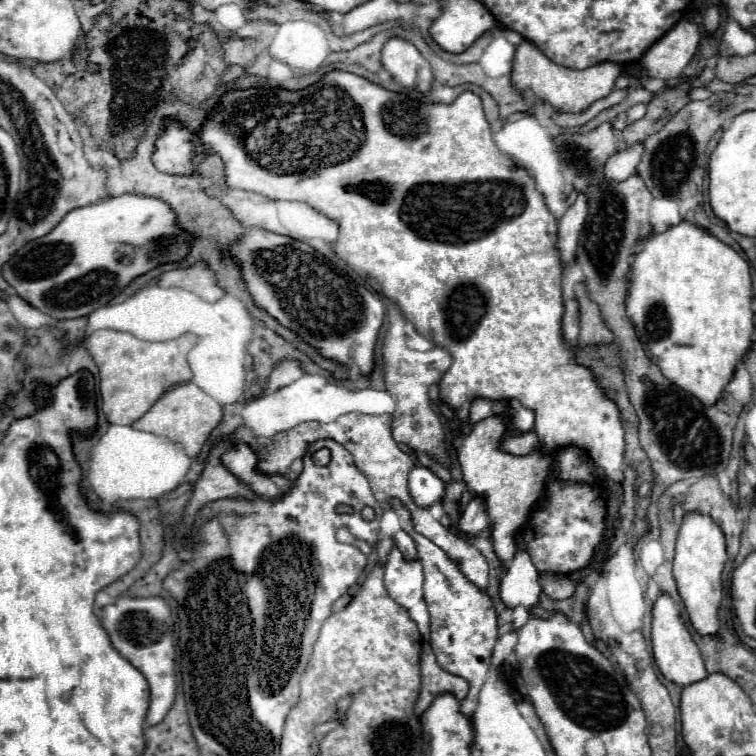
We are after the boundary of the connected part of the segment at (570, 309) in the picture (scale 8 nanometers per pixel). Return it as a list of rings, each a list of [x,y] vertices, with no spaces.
[[[565,301],[565,313],[563,313],[563,321],[561,321],[561,327],[563,327],[563,337],[565,341],[573,341],[579,333],[579,317],[577,317],[577,301]]]

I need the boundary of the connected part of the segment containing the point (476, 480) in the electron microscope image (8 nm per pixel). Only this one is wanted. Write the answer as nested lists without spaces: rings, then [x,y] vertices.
[[[489,417],[473,425],[473,431],[469,435],[461,435],[455,439],[463,479],[467,483],[469,493],[471,495],[485,493],[485,501],[489,501],[489,517],[493,519],[491,537],[495,553],[503,561],[503,565],[507,565],[513,559],[513,553],[517,551],[515,535],[519,535],[525,529],[537,501],[545,493],[545,483],[551,475],[549,457],[515,457],[501,453],[497,449],[499,441],[507,431],[505,425],[507,425],[505,419]]]

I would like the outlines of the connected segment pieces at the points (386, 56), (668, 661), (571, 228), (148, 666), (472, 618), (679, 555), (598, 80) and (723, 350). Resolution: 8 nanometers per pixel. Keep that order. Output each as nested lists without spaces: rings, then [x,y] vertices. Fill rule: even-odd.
[[[391,37],[383,45],[381,63],[403,87],[419,89],[421,93],[427,93],[431,89],[431,67],[411,41],[403,37]]]
[[[661,593],[653,605],[653,621],[651,621],[651,645],[653,645],[653,655],[655,655],[655,661],[661,669],[661,673],[675,681],[677,685],[685,687],[689,683],[695,683],[695,681],[701,681],[707,677],[707,671],[705,671],[705,665],[703,665],[703,659],[701,659],[701,653],[699,653],[699,647],[695,645],[691,633],[687,631],[687,625],[677,609],[677,605],[673,603],[673,599],[665,593]]]
[[[579,195],[577,201],[567,209],[567,213],[559,219],[559,229],[557,229],[557,241],[555,247],[559,251],[561,257],[561,265],[565,267],[569,261],[573,261],[575,257],[575,249],[577,249],[577,237],[579,231],[585,223],[585,209],[587,209],[587,201],[585,195]]]
[[[121,595],[113,603],[103,607],[100,620],[113,641],[113,647],[147,677],[151,689],[147,725],[157,725],[157,721],[161,721],[161,717],[165,717],[165,713],[171,709],[177,691],[175,643],[173,643],[175,621],[171,605],[163,597]]]
[[[391,501],[395,507],[395,513],[399,515],[403,531],[407,531],[419,551],[419,561],[423,563],[423,573],[425,573],[425,603],[429,607],[431,615],[431,647],[437,657],[437,663],[453,675],[463,677],[469,683],[469,693],[465,699],[459,701],[459,711],[465,717],[473,717],[477,709],[477,697],[481,691],[481,685],[485,683],[487,671],[491,667],[491,651],[497,641],[497,615],[491,603],[491,597],[487,593],[481,593],[479,589],[473,589],[469,581],[465,581],[465,575],[433,545],[427,537],[421,537],[419,533],[413,533],[413,525],[409,525],[409,511],[399,503]]]
[[[689,511],[683,515],[677,543],[675,543],[675,561],[673,561],[673,577],[677,581],[679,595],[685,603],[689,619],[699,633],[713,633],[719,625],[719,603],[723,597],[721,589],[721,573],[727,561],[725,551],[725,535],[721,527],[703,513]]]
[[[523,39],[521,45],[517,45],[515,63],[513,63],[513,85],[517,89],[531,89],[537,97],[551,103],[555,111],[571,111],[577,113],[581,109],[587,109],[593,101],[599,97],[605,97],[614,88],[616,78],[620,75],[620,66],[612,62],[602,62],[587,69],[569,69],[563,65],[553,63],[549,57],[545,57],[531,41]]]
[[[683,219],[663,233],[649,233],[641,239],[641,247],[631,263],[625,309],[645,353],[649,353],[651,361],[657,361],[661,373],[675,385],[681,385],[681,389],[693,393],[703,405],[713,405],[733,377],[735,365],[751,347],[755,329],[751,295],[749,263],[733,247]]]

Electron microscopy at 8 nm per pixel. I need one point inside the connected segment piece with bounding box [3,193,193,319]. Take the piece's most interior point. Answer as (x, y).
(96, 251)

